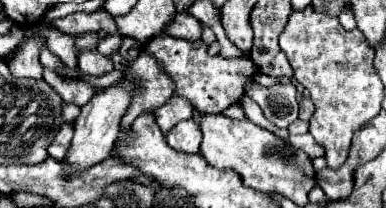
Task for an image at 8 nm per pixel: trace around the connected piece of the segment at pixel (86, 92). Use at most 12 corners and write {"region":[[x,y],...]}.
{"region":[[44,69],[44,81],[54,85],[66,103],[84,105],[96,87],[78,79],[64,79]]}

